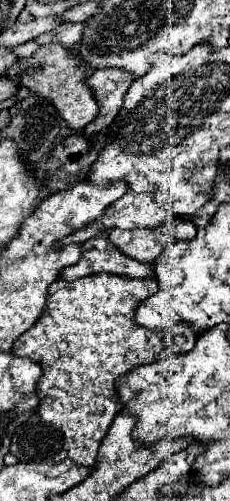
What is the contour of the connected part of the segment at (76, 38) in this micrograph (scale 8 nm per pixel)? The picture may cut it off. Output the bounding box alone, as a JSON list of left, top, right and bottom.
[37,21,87,47]

